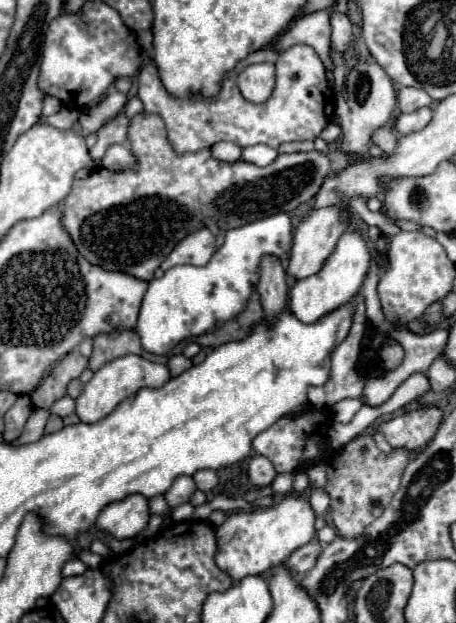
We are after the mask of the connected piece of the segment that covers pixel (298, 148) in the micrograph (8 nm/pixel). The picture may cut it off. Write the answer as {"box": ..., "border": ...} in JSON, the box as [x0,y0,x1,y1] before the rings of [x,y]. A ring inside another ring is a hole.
{"box":[277,142,313,154],"border":[[[291,142],[291,144],[281,144],[277,148],[281,154],[283,152],[311,152],[313,150],[313,142]]]}

